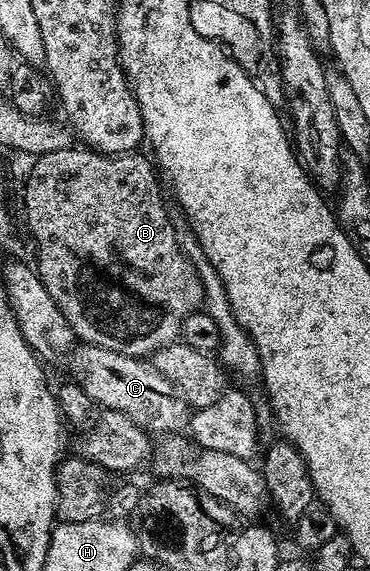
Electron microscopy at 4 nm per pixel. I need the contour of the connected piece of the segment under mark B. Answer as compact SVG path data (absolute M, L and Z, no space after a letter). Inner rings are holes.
M85 146L52 150L31 163L22 204L38 251L37 274L75 337L83 344L116 350L116 354L150 358L181 337L184 322L202 308L204 290L196 266L176 242L171 213L166 213L158 193L159 173L151 157L140 153L104 156Z

